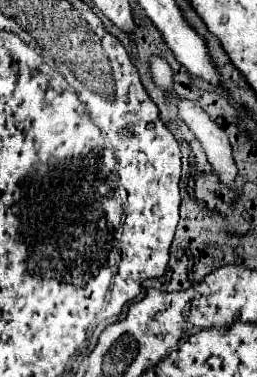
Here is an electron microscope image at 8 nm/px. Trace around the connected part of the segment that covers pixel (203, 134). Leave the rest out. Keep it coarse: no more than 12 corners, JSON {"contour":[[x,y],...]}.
{"contour":[[192,101],[180,117],[202,143],[214,173],[232,185],[236,165],[226,133]]}

